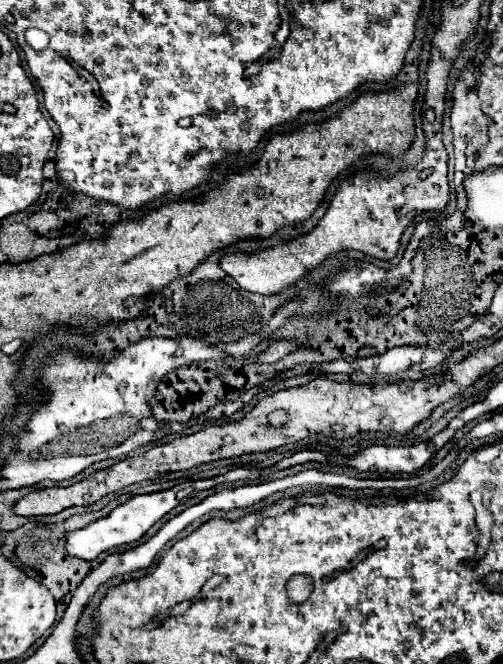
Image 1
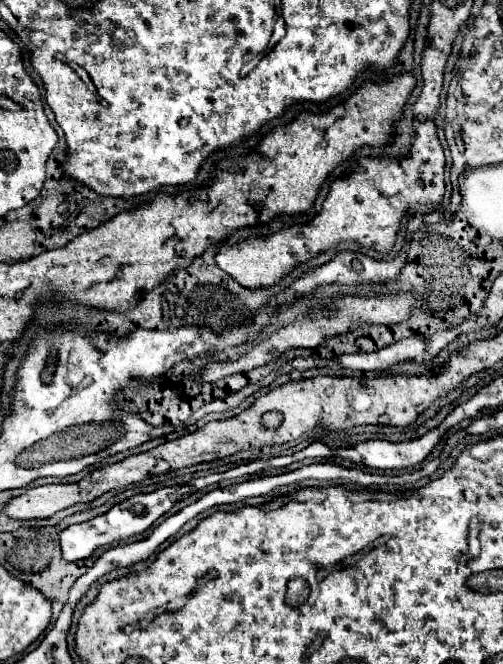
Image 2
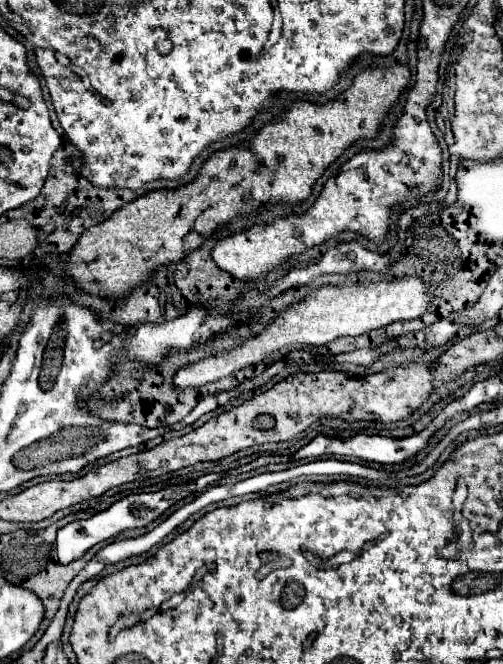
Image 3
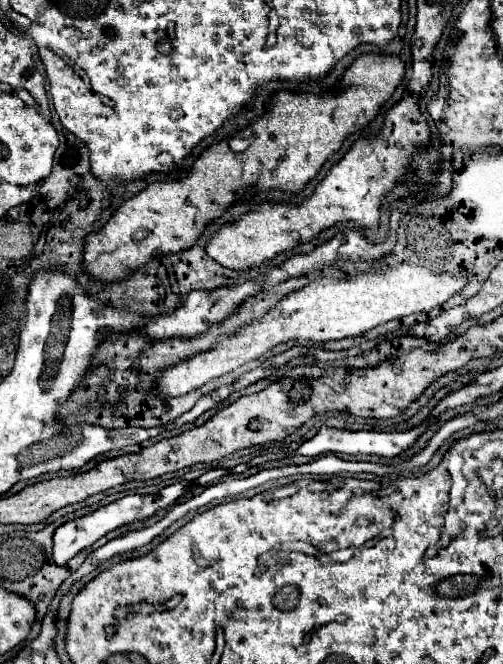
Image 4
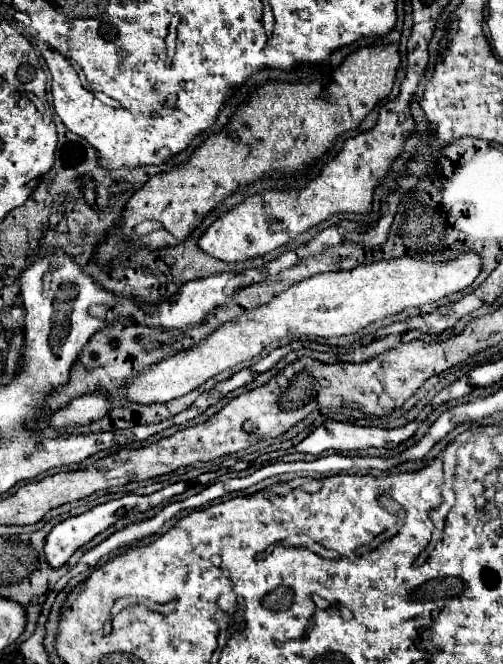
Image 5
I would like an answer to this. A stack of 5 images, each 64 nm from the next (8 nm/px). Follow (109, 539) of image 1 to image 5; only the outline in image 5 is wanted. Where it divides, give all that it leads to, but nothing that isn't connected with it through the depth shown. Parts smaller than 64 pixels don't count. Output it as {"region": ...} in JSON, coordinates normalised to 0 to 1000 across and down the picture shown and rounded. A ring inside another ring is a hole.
{"region":[[[352,726],[294,747],[256,744],[247,747],[247,750],[219,753],[219,756],[199,759],[199,762],[187,762],[183,768],[175,768],[175,771],[167,771],[167,774],[155,774],[155,777],[143,777],[143,780],[131,780],[131,783],[115,786],[115,789],[99,798],[99,804],[91,807],[91,813],[87,813],[87,846],[91,846],[95,852],[103,852],[103,855],[119,855],[123,849],[131,849],[131,843],[135,843],[159,822],[167,822],[167,819],[179,816],[187,807],[195,807],[199,801],[207,801],[207,798],[211,798],[215,792],[223,792],[231,783],[247,780],[247,774],[290,771],[294,765],[306,765],[306,762],[322,759],[326,753],[336,753],[370,736],[372,732],[368,726]]]}

